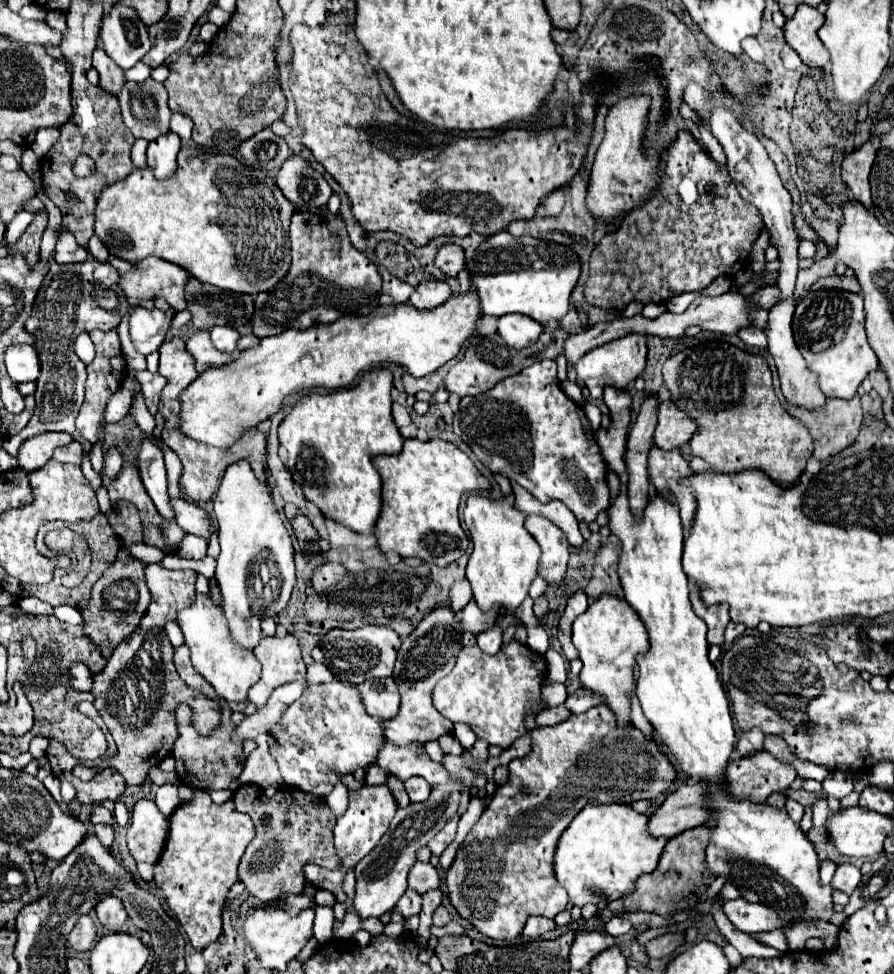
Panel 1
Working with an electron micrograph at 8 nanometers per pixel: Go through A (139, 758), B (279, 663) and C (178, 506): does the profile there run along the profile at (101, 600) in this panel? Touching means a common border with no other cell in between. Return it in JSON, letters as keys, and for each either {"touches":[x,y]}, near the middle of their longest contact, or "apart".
{"A":{"touches":[144,613]},"B":"apart","C":"apart"}

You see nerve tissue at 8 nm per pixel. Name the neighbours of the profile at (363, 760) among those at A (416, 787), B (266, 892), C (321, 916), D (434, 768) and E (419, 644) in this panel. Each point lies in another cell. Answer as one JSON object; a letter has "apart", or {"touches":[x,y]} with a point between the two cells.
{"A":"apart","B":{"touches":[305,791]},"C":"apart","D":{"touches":[378,753]},"E":{"touches":[383,733]}}

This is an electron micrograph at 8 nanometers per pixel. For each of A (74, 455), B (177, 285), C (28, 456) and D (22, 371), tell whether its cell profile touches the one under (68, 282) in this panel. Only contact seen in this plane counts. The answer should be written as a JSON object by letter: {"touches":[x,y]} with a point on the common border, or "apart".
{"A":{"touches":[78,441]},"B":{"touches":[123,292]},"C":{"touches":[42,433]},"D":{"touches":[38,361]}}

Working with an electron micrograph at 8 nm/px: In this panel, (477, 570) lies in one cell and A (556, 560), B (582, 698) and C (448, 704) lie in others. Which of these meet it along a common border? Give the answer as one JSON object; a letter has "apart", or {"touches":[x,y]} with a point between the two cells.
{"A":{"touches":[535,541]},"B":"apart","C":{"touches":[519,642]}}

